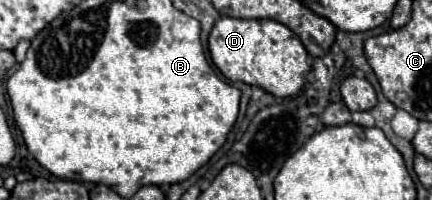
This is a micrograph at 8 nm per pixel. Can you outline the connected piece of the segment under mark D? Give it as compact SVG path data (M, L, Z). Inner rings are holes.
M221 17L209 33L209 53L215 67L229 81L243 81L247 85L263 87L277 97L295 95L309 73L307 51L299 37L273 19L233 19Z

